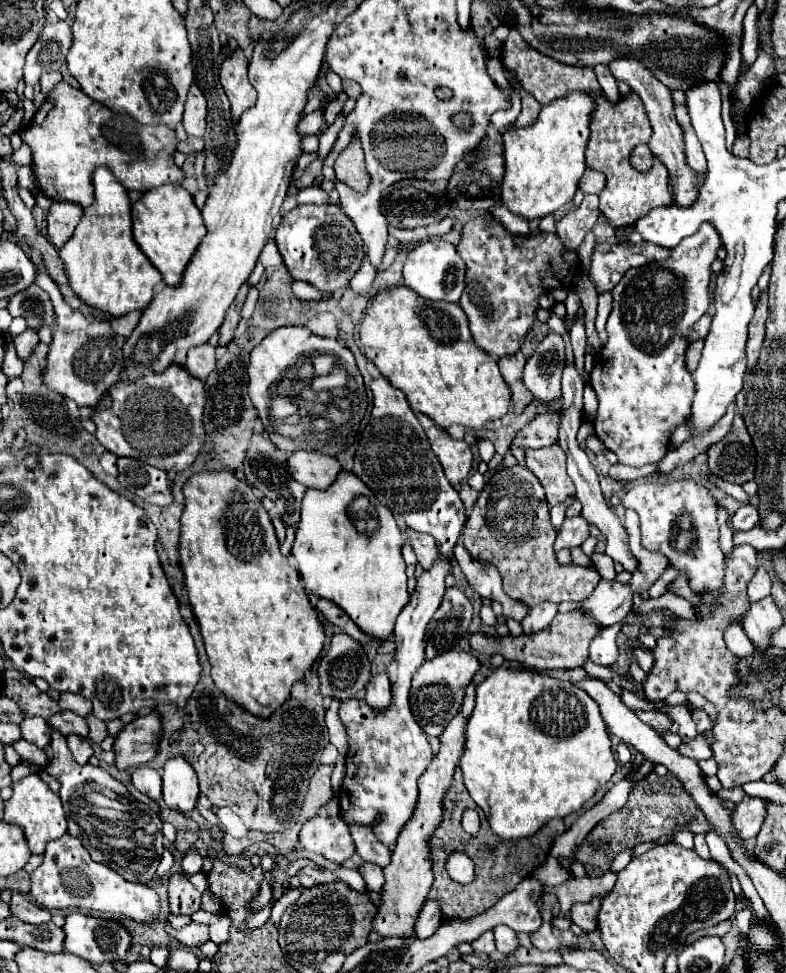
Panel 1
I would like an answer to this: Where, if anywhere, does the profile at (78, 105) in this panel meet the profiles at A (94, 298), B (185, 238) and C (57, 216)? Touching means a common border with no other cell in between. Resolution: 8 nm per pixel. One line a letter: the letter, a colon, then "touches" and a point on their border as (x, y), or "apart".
A: touches (92, 183)
B: touches (161, 185)
C: touches (70, 201)

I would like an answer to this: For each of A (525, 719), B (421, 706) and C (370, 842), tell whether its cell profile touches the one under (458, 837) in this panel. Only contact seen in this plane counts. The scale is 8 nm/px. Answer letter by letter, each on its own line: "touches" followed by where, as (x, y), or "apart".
A: touches (487, 818)
B: apart
C: apart

